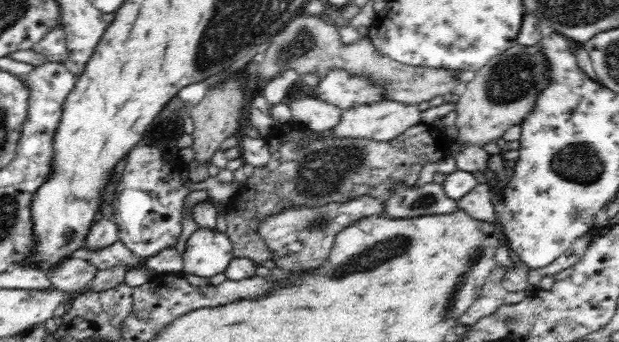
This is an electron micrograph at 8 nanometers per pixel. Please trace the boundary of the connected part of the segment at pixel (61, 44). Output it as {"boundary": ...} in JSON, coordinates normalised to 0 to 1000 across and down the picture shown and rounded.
{"boundary":[[[100,67],[79,85],[79,96],[63,114],[48,137],[53,155],[66,161],[73,184],[102,187],[111,173],[111,140],[108,140],[108,96]]]}

